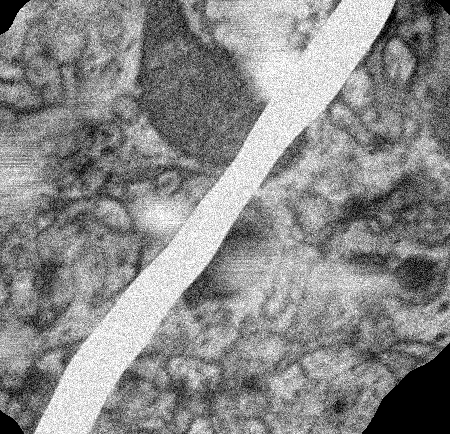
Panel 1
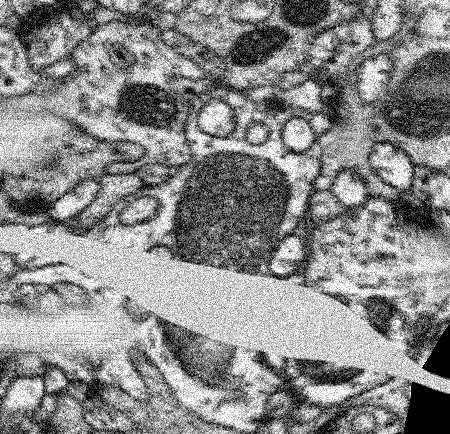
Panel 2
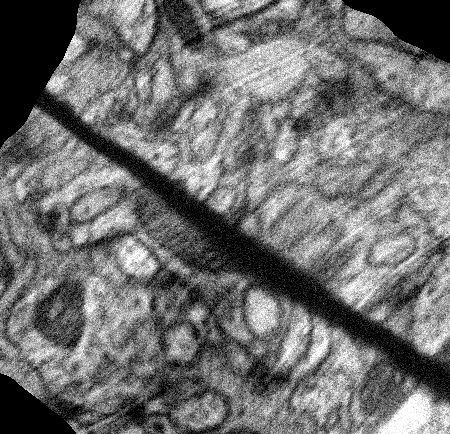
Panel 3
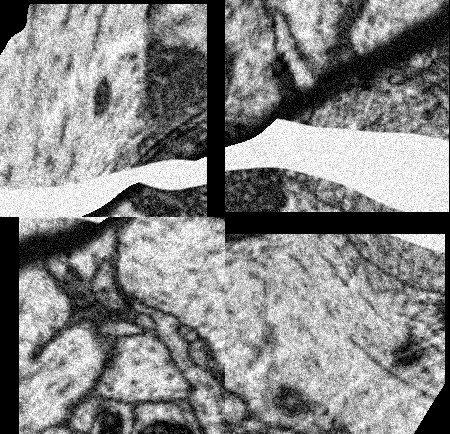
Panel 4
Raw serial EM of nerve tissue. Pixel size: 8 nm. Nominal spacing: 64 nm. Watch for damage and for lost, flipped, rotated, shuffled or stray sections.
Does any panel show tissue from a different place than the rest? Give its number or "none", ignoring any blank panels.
4

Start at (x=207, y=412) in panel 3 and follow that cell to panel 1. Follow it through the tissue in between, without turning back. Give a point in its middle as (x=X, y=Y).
(x=399, y=59)

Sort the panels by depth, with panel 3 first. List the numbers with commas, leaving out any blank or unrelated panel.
3, 2, 1

